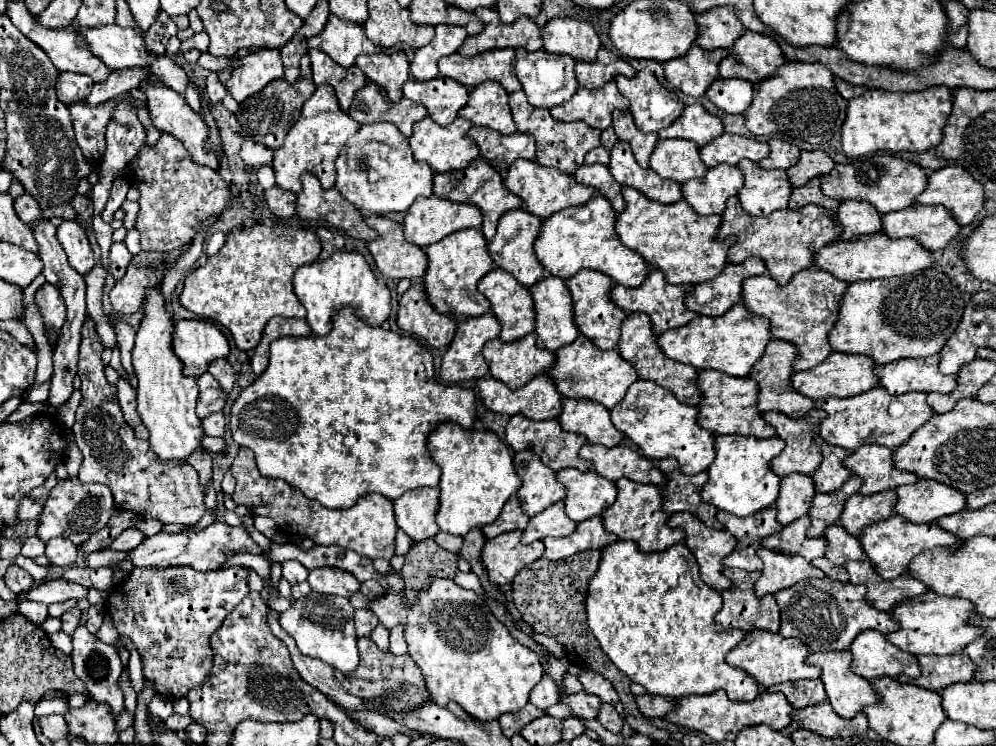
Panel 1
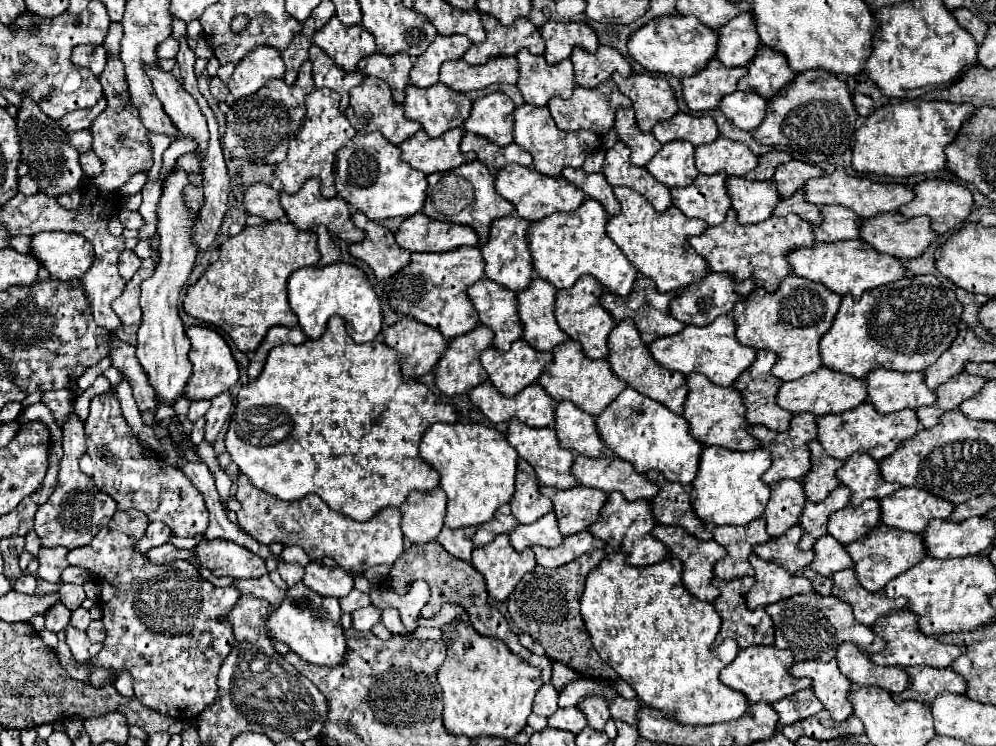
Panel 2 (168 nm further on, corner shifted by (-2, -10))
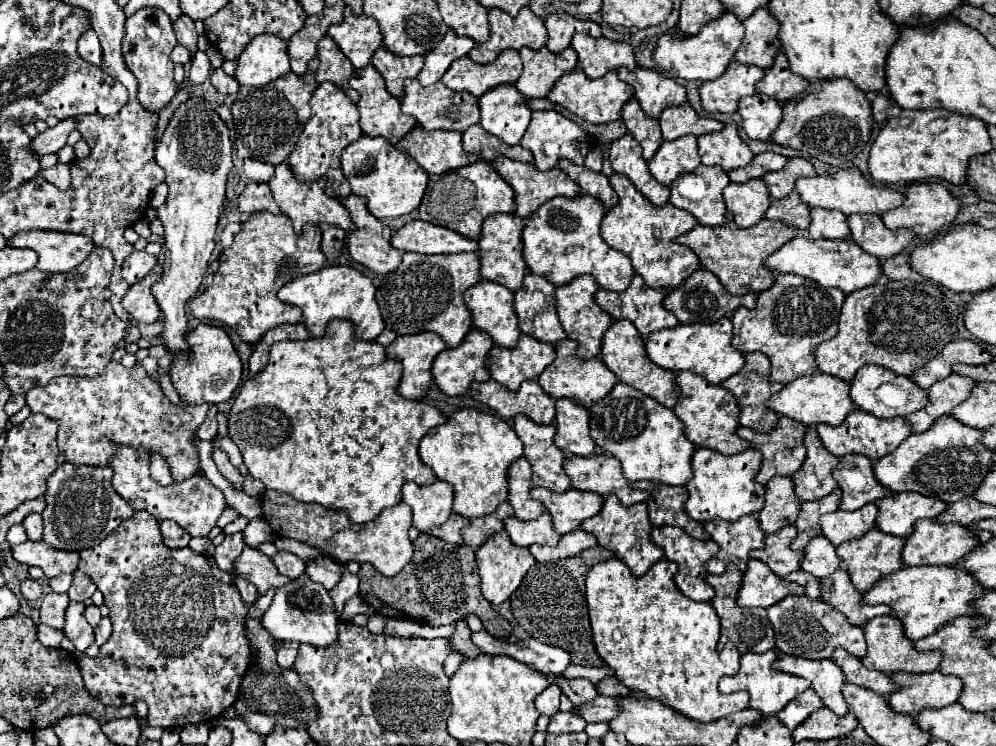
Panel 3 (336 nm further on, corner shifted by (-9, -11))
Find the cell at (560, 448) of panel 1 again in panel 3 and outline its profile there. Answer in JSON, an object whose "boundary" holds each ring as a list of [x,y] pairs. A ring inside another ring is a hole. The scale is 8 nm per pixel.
{"boundary":[[[527,416],[513,420],[513,430],[525,446],[523,456],[533,466],[533,484],[545,486],[553,492],[565,492],[571,488],[569,476],[563,470],[565,454],[555,446],[555,426],[539,426]]]}

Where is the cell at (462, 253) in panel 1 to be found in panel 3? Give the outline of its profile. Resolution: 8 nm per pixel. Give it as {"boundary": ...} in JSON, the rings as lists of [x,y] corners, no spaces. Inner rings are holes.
{"boundary":[[[405,252],[401,266],[381,278],[375,294],[381,306],[385,326],[401,336],[435,332],[447,340],[449,348],[455,348],[469,334],[473,324],[473,316],[463,300],[463,294],[469,286],[481,280],[479,266],[481,262],[477,252],[441,256]]]}

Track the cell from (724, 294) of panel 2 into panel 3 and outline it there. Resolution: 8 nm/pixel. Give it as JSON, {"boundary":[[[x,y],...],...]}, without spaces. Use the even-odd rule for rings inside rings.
{"boundary":[[[701,268],[693,276],[689,276],[683,284],[679,284],[675,290],[671,290],[671,294],[665,298],[663,304],[665,304],[665,308],[669,312],[673,312],[677,316],[677,320],[681,324],[697,324],[697,322],[701,322],[701,324],[713,324],[719,318],[731,314],[739,306],[753,308],[755,306],[755,298],[757,298],[757,294],[753,294],[753,292],[749,292],[745,296],[739,296],[739,298],[731,296],[723,288],[723,284],[717,280],[717,276],[713,276],[713,272]]]}

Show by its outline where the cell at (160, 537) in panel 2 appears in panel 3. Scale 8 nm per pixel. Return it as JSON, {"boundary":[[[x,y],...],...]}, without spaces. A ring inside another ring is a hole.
{"boundary":[[[163,520],[159,524],[159,528],[161,528],[161,534],[163,534],[163,544],[167,548],[185,548],[191,540],[191,536],[181,526],[173,524],[171,520]]]}

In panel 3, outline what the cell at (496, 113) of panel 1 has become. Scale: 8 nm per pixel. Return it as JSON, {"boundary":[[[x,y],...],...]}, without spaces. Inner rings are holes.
{"boundary":[[[497,86],[479,98],[481,126],[501,138],[505,144],[515,146],[529,126],[531,110],[515,86]]]}

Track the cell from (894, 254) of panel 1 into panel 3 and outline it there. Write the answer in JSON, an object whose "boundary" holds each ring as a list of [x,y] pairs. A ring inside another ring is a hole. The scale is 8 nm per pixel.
{"boundary":[[[795,236],[789,240],[783,248],[773,252],[767,258],[767,268],[775,272],[789,272],[803,278],[809,278],[817,282],[823,288],[839,288],[845,294],[851,294],[855,290],[861,290],[865,286],[877,284],[883,276],[879,258],[867,254],[861,246],[857,246],[853,240],[813,240],[805,236]]]}

